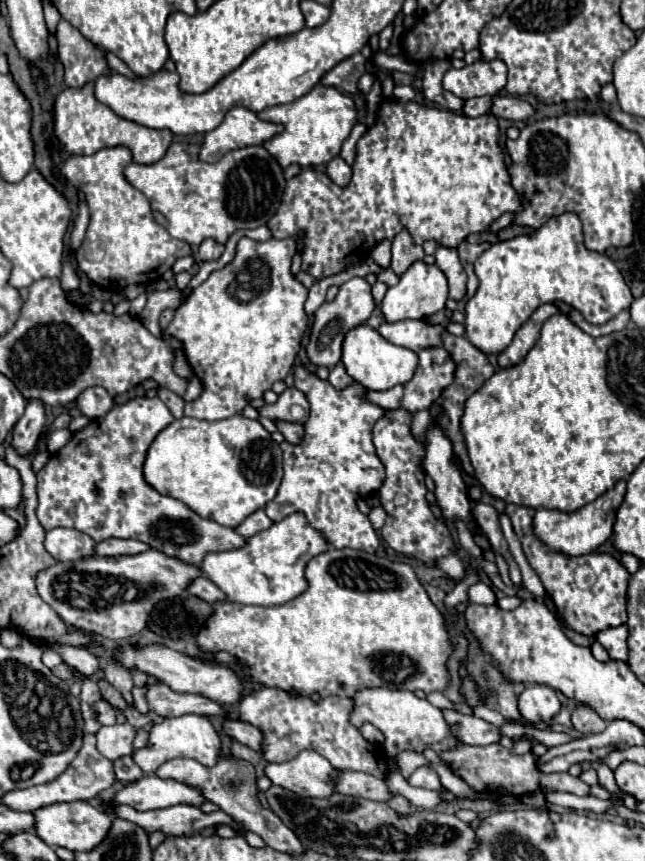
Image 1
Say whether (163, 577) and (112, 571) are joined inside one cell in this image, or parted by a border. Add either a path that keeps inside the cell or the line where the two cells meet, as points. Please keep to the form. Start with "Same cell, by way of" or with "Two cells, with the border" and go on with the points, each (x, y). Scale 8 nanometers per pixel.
Same cell, by way of (137, 576)

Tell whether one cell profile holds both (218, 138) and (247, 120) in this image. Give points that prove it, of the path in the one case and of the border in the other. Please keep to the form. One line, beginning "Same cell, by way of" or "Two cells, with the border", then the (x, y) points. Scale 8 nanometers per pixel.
Same cell, by way of (233, 125)

